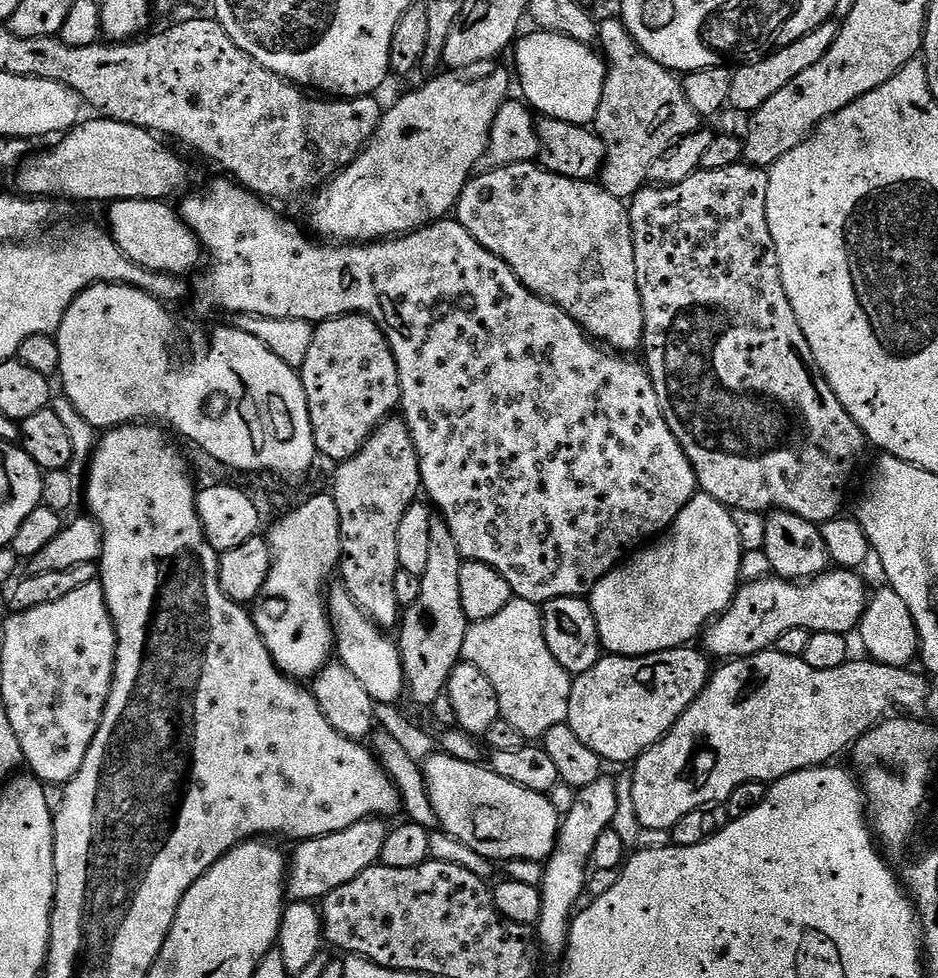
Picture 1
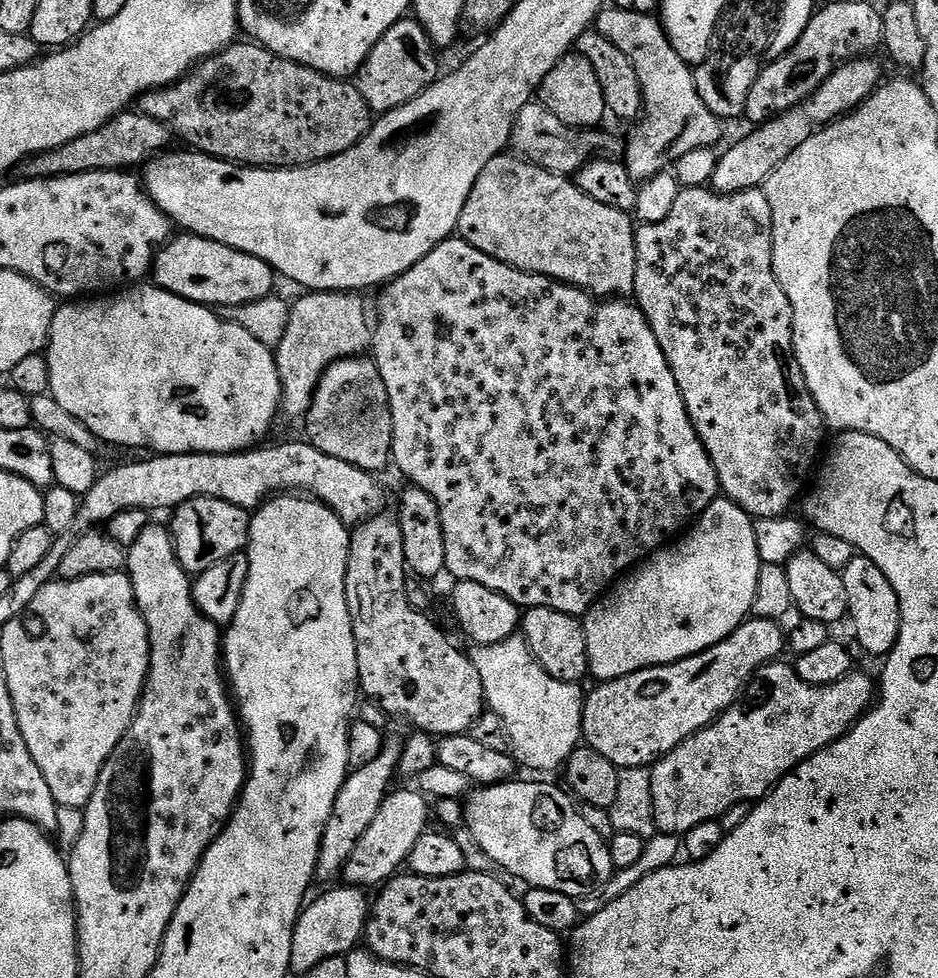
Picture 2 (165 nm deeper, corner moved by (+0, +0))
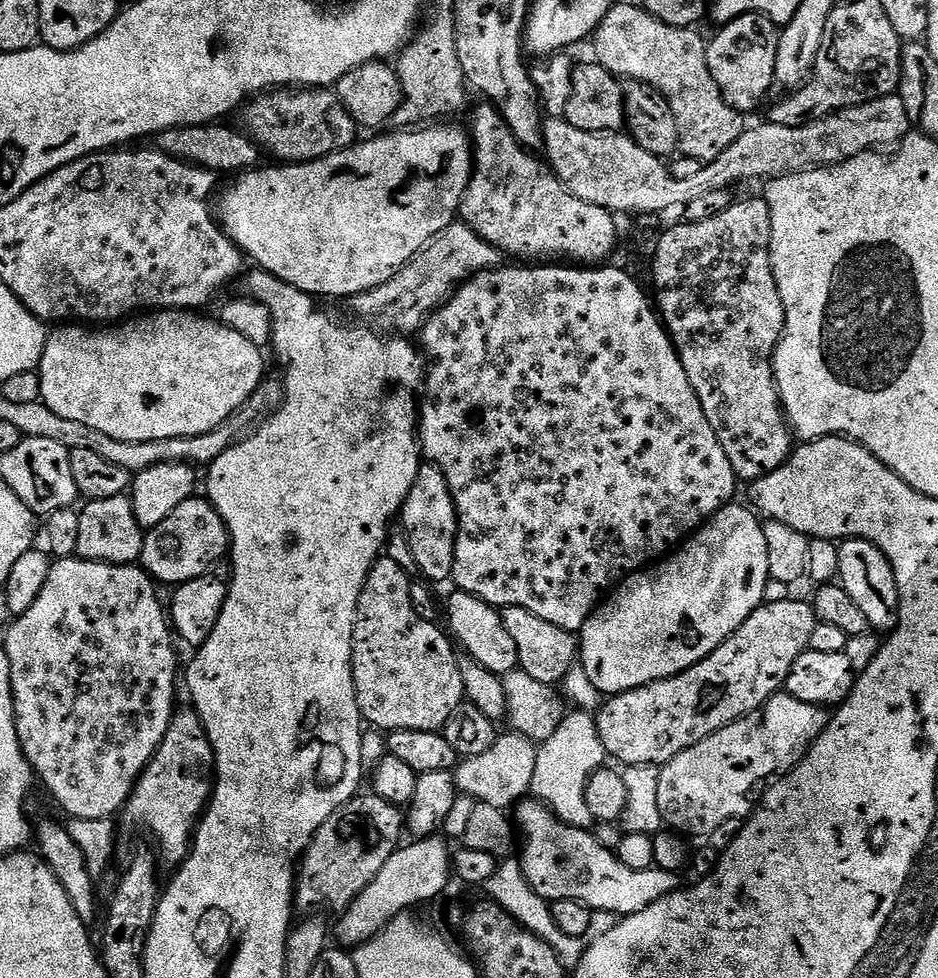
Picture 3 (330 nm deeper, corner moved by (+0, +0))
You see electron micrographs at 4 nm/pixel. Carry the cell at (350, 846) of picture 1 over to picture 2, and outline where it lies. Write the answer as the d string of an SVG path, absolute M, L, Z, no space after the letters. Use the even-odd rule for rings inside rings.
M415 787L412 788L400 788L397 792L395 789L385 796L382 806L374 814L374 820L358 838L356 849L342 865L342 880L344 876L345 885L355 886L361 890L369 890L368 888L372 887L375 889L386 884L407 865L408 854L413 849L414 842L422 838L422 834L430 828L429 797Z

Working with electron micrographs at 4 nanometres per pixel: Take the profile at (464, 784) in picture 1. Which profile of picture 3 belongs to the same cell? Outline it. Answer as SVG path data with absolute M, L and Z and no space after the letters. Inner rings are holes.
M524 798L515 805L515 812L515 827L519 835L520 832L524 835L524 849L518 853L518 859L526 882L530 882L532 889L544 900L551 902L570 898L574 902L582 902L587 908L597 912L608 911L623 918L630 914L638 914L638 910L646 910L646 906L658 902L658 898L666 898L671 892L680 891L682 887L682 881L680 881L682 876L679 871L671 872L655 866L650 870L630 870L630 866L622 866L622 862L609 845L607 848L602 841L595 840L589 829L575 828L562 822L541 800Z

